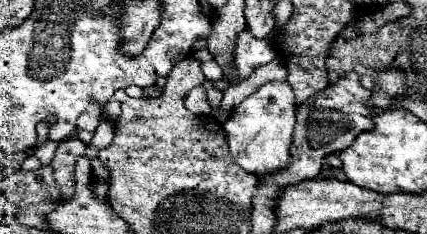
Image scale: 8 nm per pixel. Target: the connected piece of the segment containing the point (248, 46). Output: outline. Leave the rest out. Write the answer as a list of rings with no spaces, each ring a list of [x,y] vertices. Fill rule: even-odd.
[[[249,30],[241,32],[237,48],[235,48],[235,64],[241,78],[247,78],[257,66],[267,64],[275,58],[275,50],[269,48],[267,40],[257,40],[249,34]]]

